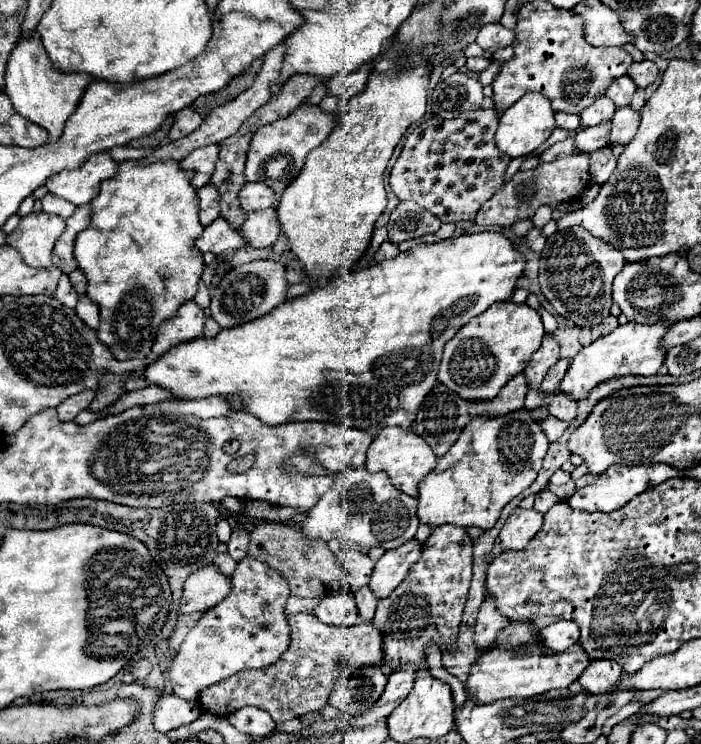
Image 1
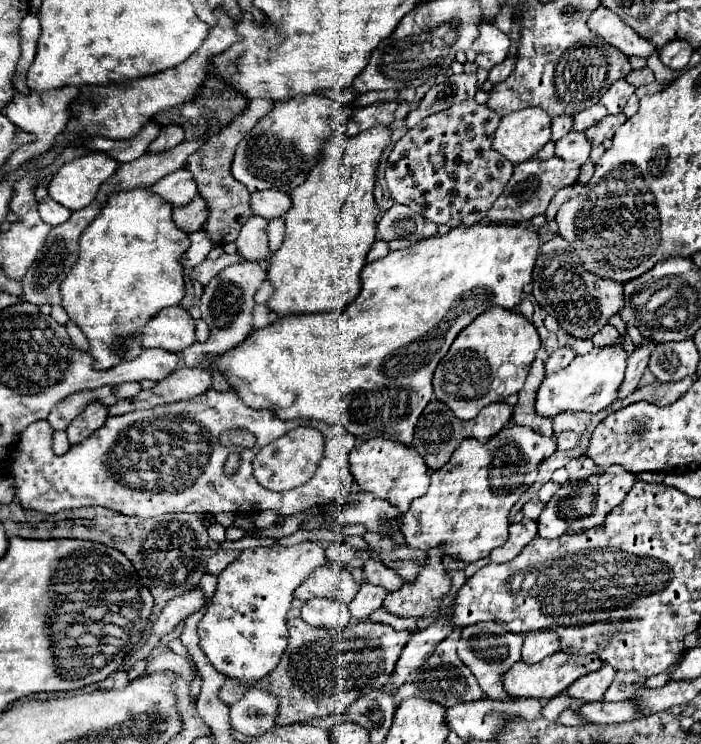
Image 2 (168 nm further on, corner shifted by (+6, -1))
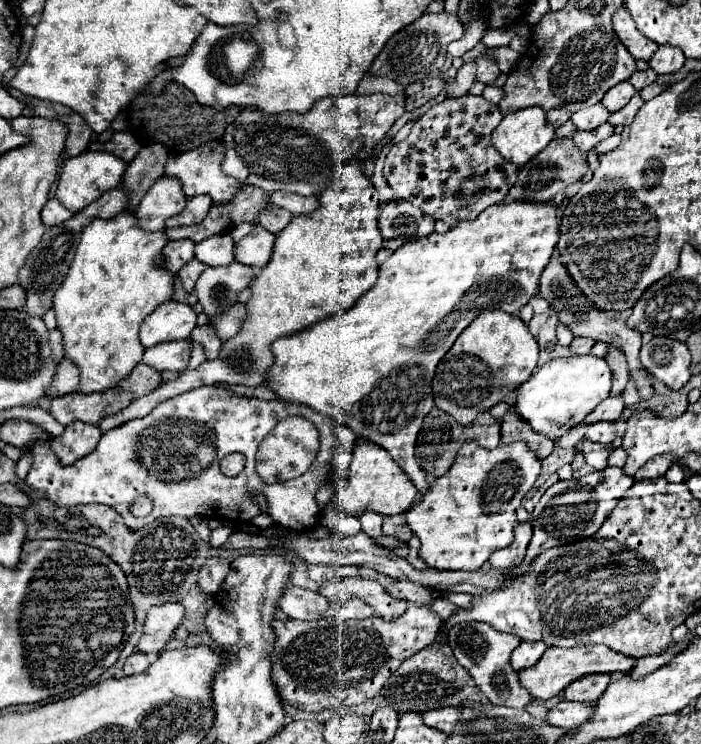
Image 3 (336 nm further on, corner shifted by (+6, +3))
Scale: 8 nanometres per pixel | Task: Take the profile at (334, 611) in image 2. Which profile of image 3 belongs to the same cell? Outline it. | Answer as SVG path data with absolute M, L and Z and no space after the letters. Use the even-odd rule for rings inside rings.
M288 584L284 596L280 598L280 610L288 614L288 618L298 618L298 620L320 620L328 614L330 602L318 592L296 588Z

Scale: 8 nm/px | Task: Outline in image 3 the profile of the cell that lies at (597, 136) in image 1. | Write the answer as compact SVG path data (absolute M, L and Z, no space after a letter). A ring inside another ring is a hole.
M634 94L634 98L624 106L624 108L620 108L618 112L612 112L610 114L610 118L608 118L608 122L612 124L612 126L618 126L618 124L630 124L632 122L632 118L634 118L634 114L638 112L638 108L642 106L644 102L642 102L642 98L638 96L638 94Z

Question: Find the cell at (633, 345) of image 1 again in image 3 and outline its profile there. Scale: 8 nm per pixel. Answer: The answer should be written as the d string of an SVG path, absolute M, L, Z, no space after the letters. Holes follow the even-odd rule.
M586 354L586 356L568 356L554 358L542 368L538 368L520 388L516 396L516 408L530 422L536 432L546 434L556 440L566 434L566 430L582 422L602 400L608 398L612 388L612 372L604 358Z

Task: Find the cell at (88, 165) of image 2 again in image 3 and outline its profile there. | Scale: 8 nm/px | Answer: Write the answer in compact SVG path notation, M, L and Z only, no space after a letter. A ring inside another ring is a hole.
M82 152L74 158L68 158L62 166L62 174L58 180L58 188L56 188L56 198L70 210L70 212L78 212L84 206L88 206L90 202L94 202L94 198L98 198L98 194L110 190L110 186L116 186L122 176L124 176L126 164L116 158L110 152Z

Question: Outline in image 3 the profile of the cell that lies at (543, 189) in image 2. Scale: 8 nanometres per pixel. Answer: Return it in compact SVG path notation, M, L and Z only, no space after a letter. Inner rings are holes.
M556 138L538 154L538 158L532 158L526 162L526 166L520 168L516 184L508 192L508 200L522 200L522 202L550 202L558 192L562 192L566 186L578 182L586 174L586 152L580 152L572 138Z

